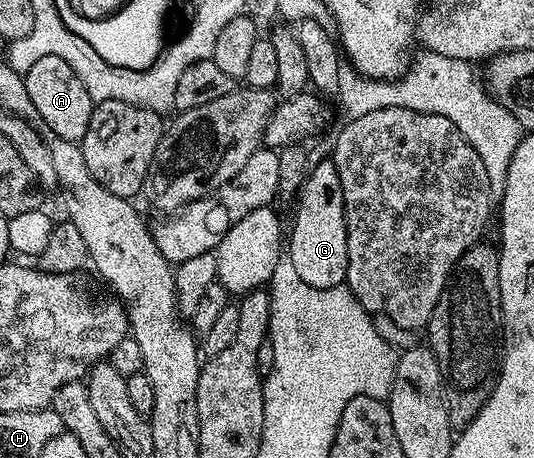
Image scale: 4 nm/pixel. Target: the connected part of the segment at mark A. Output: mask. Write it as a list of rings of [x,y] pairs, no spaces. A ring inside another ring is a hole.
[[[48,55],[39,57],[29,71],[24,72],[27,85],[27,97],[31,97],[31,105],[35,105],[38,120],[46,123],[48,134],[63,137],[63,141],[80,144],[87,133],[87,125],[91,121],[91,113],[95,106],[91,93],[87,93],[87,85],[79,81],[75,69],[63,61],[63,57]]]

